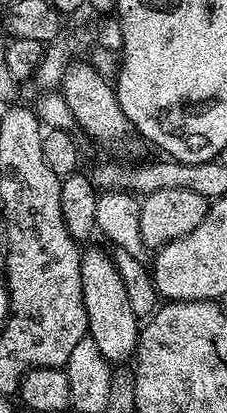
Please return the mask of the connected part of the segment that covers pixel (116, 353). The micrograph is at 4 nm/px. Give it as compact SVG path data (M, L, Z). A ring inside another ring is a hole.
M86 250L81 256L81 280L88 338L99 345L99 353L103 353L110 365L124 364L124 359L132 360L137 349L139 317L131 309L131 301L127 301L127 291L123 289L123 279L119 277L112 254Z

